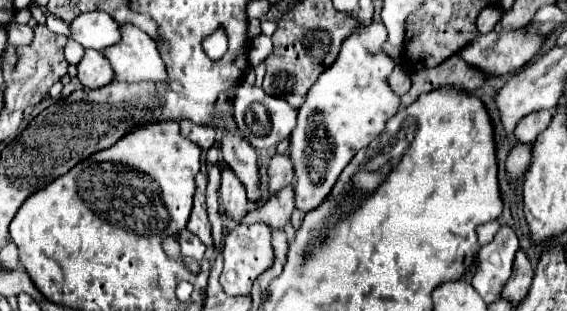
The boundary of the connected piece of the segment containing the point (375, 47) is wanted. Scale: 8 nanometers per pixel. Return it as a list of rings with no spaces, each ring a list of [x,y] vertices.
[[[373,21],[369,27],[357,27],[357,31],[343,41],[339,59],[317,79],[299,109],[289,155],[297,177],[295,207],[301,209],[301,213],[323,203],[353,155],[367,147],[385,129],[387,119],[401,109],[399,97],[387,85],[387,75],[393,71],[395,61],[381,53],[385,41],[387,29],[383,23]]]

